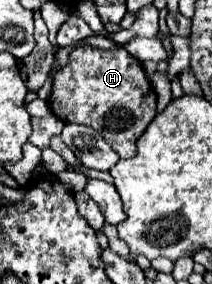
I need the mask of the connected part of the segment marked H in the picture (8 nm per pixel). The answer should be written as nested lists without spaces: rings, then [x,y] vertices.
[[[80,45],[70,51],[68,63],[54,73],[54,87],[48,105],[64,123],[94,127],[120,159],[130,159],[136,155],[138,137],[156,115],[156,93],[146,79],[142,65],[124,47],[100,49]]]

